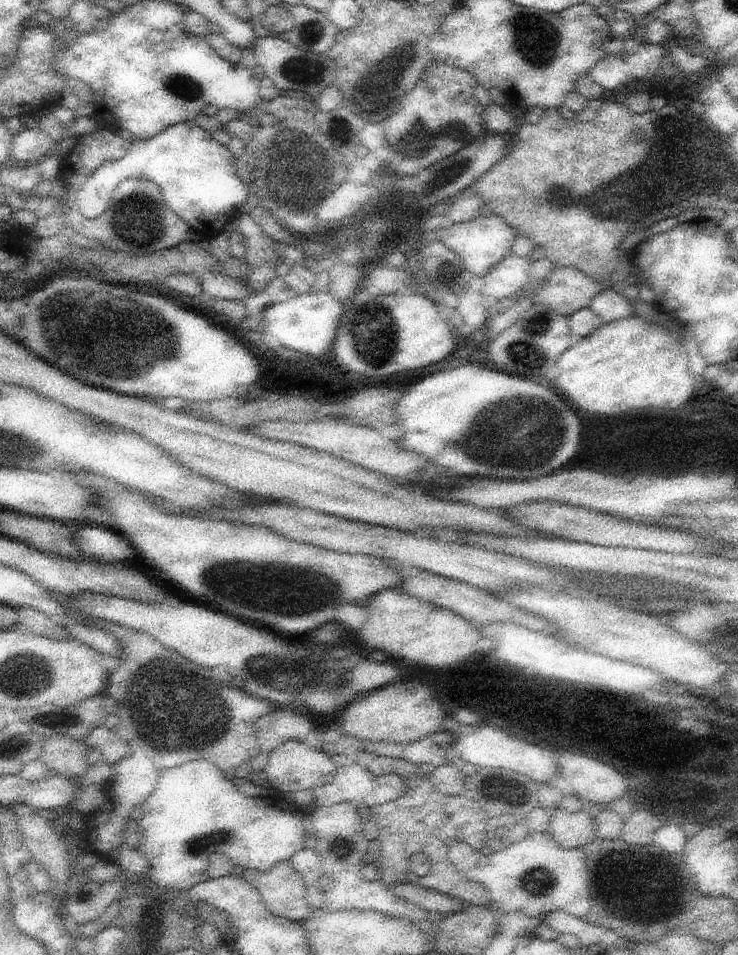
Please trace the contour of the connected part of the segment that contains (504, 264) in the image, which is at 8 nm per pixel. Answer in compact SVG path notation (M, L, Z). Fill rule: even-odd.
M509 254L507 258L503 258L497 264L497 268L491 270L491 274L487 274L483 278L483 286L485 286L483 294L491 296L495 300L501 300L501 298L515 294L517 290L527 286L533 262L535 260L531 258L531 254L529 256Z

